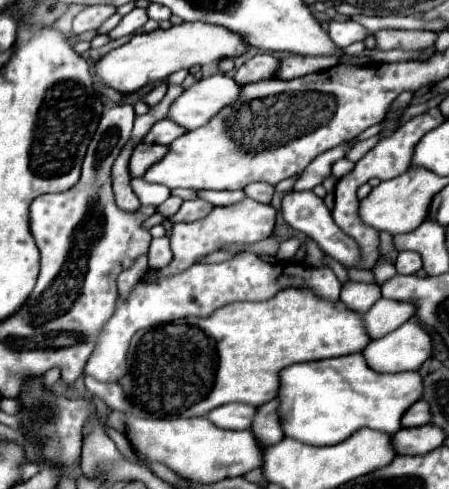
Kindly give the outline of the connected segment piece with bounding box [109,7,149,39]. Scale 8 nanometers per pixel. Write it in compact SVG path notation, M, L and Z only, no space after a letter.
M135 7L131 13L127 13L121 23L109 33L111 39L119 39L123 35L133 35L137 29L141 29L145 23L149 21L149 15L147 15L147 9L139 9Z

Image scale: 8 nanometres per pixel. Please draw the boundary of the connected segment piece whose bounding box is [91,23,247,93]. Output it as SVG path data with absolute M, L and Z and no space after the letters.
M181 23L163 31L133 35L129 43L103 55L93 67L93 75L105 85L121 93L133 93L147 83L161 81L179 69L189 69L191 65L215 63L223 57L237 57L245 51L245 41L239 35L225 31L223 27L207 27L207 23Z

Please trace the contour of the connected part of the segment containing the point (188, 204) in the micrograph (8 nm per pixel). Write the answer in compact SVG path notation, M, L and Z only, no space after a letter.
M195 199L195 201L183 201L181 209L171 217L171 221L185 221L185 223L191 223L191 221L199 221L203 217L207 217L211 213L213 205L205 199Z

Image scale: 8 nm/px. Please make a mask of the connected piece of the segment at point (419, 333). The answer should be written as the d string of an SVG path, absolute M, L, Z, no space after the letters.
M407 321L397 331L385 335L385 339L375 339L363 349L363 357L367 365L377 373L403 373L403 371L417 371L421 363L431 355L431 337L423 331L421 325Z

